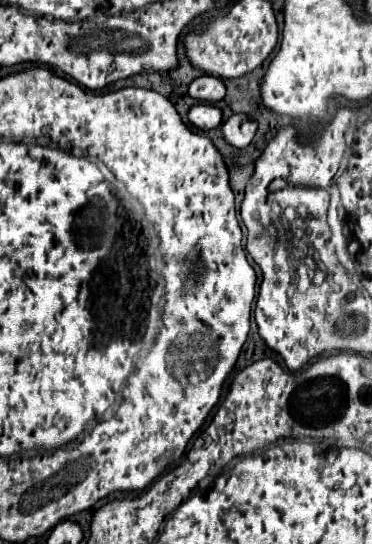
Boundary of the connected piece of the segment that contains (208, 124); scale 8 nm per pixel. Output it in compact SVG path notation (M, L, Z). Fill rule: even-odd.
M198 103L190 109L188 119L200 131L210 131L222 123L222 109L210 103Z

